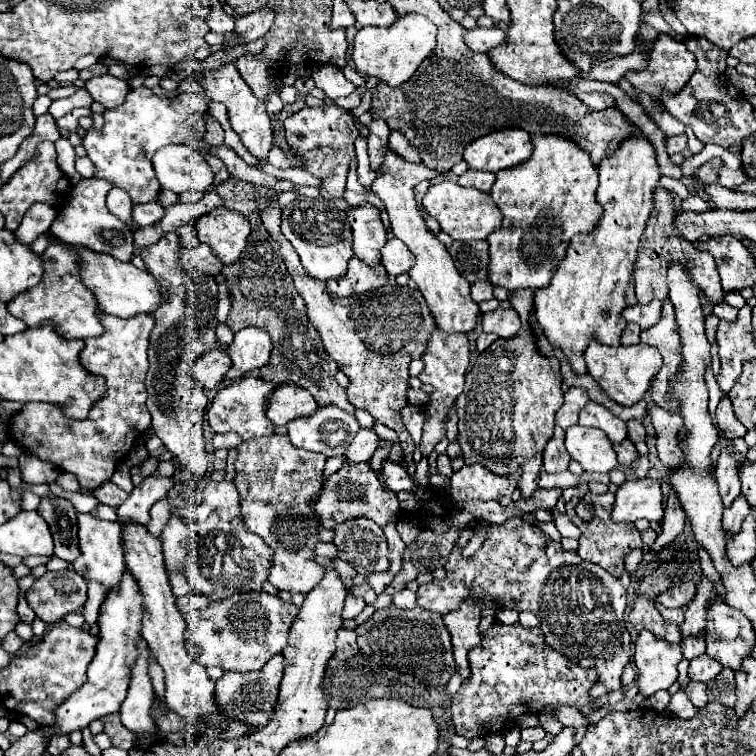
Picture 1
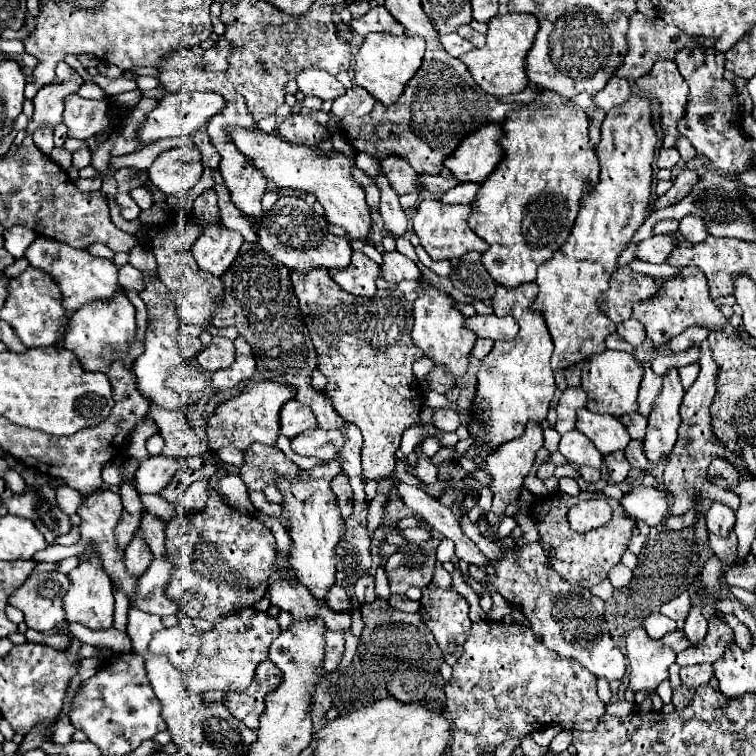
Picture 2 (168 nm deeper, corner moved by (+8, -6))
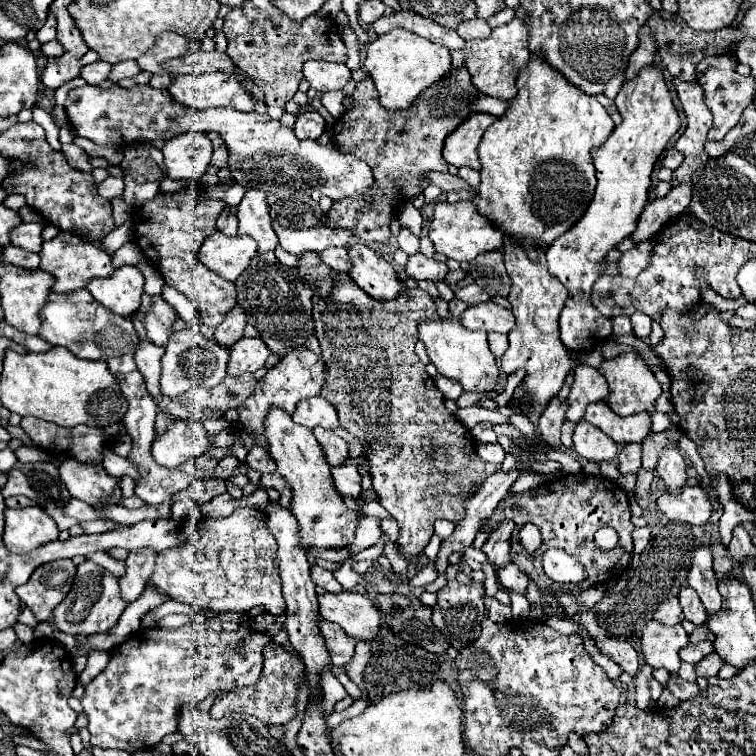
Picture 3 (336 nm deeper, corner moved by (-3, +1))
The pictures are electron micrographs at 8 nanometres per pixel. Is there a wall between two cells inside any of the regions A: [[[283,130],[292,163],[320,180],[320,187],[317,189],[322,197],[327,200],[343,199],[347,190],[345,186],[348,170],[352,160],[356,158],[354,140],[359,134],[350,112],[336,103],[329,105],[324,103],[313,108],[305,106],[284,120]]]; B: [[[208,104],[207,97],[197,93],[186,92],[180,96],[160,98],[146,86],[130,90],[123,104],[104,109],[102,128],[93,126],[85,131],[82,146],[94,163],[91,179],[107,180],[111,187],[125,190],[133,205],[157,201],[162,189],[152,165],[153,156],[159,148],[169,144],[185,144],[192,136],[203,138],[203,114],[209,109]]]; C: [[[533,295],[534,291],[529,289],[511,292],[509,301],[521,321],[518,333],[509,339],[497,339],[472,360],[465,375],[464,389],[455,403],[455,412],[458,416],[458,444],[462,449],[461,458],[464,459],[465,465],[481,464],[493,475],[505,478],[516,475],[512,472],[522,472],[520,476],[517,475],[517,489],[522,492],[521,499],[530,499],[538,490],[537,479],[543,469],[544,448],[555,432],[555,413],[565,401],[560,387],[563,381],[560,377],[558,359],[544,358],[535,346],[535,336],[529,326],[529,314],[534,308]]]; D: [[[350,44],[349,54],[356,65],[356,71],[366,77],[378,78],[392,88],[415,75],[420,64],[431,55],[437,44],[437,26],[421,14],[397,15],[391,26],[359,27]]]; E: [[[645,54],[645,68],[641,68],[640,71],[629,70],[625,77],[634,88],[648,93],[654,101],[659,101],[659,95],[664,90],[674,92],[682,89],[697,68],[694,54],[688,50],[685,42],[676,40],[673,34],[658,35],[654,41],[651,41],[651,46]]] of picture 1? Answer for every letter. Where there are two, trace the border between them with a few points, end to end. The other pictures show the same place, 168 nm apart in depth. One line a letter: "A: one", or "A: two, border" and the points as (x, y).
A: one
B: one
C: one
D: one
E: one

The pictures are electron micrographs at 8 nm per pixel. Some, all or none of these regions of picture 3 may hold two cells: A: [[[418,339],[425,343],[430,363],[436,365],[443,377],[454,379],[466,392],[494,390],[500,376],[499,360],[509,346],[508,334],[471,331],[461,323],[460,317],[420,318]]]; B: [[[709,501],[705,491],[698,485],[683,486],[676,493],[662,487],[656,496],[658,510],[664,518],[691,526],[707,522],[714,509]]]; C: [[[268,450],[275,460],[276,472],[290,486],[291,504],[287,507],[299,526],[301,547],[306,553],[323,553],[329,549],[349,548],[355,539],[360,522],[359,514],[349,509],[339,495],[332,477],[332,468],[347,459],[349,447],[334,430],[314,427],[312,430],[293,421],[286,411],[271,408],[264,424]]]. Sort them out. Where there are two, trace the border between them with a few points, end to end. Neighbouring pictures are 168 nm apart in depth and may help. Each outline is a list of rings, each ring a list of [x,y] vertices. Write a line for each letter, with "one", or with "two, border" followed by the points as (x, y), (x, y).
A: two, border (488, 332), (487, 346), (498, 361)
B: one
C: two, border (312, 429), (314, 438), (332, 467)

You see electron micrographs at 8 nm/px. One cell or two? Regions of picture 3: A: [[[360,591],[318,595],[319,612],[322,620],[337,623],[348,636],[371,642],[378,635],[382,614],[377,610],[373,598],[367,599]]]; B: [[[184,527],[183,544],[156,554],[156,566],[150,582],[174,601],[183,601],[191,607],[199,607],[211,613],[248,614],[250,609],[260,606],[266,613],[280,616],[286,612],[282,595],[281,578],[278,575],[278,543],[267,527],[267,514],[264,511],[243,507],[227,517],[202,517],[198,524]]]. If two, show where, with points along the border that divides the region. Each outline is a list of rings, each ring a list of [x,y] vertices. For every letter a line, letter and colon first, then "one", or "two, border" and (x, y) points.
A: one
B: one

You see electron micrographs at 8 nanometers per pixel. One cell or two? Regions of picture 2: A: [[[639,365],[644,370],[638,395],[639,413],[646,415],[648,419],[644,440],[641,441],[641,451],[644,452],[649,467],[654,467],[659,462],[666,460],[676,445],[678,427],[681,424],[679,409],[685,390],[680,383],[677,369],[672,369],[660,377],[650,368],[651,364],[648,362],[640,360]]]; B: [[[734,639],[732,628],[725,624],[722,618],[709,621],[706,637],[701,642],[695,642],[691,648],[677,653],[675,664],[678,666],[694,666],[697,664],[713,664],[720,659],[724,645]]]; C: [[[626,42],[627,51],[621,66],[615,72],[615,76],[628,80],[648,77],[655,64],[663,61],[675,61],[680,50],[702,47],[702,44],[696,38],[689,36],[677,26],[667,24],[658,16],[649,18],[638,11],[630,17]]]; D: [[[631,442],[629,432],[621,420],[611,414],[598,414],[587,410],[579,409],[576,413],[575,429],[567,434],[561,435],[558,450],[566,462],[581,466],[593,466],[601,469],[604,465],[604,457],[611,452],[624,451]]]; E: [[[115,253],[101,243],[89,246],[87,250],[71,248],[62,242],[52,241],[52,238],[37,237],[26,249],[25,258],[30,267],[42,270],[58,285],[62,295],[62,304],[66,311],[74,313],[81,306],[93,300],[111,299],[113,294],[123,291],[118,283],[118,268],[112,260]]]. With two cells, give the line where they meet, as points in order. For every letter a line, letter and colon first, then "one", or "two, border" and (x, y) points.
A: two, border (663, 377), (661, 390), (647, 415)
B: one
C: one
D: two, border (575, 429), (581, 431), (604, 456)
E: two, border (86, 251), (95, 257), (111, 260)

